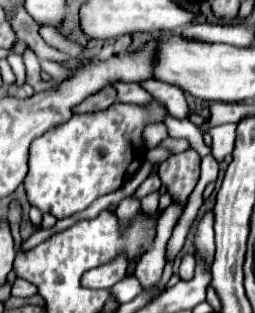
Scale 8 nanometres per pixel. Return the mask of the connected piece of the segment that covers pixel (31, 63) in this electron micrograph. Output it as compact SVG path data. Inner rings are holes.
M30 47L24 49L24 63L26 63L26 83L30 83L34 92L40 92L42 89L47 89L56 85L56 83L51 80L48 82L42 81L40 79L40 61L38 57L32 53Z

